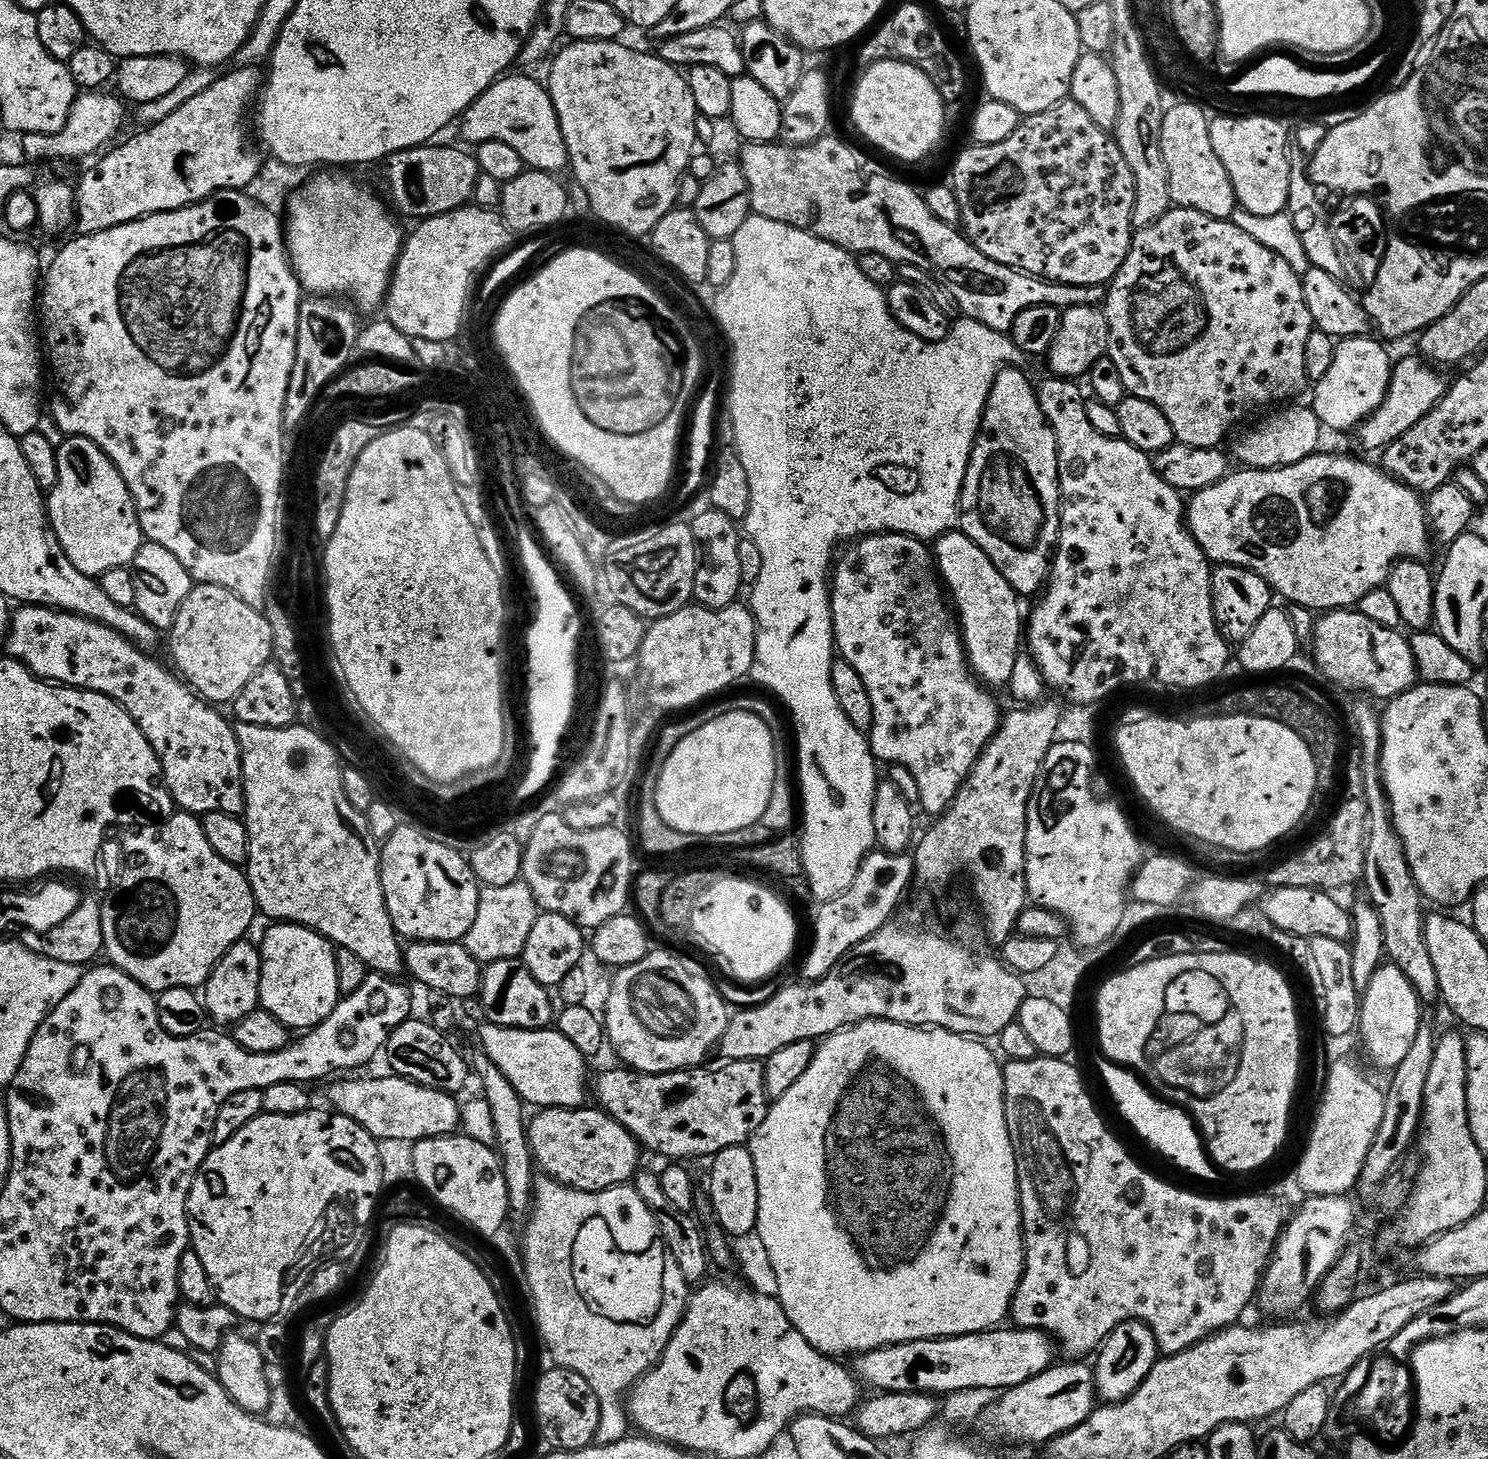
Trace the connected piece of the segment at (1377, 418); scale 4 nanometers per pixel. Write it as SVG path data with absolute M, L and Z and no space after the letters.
M1416 354L1405 360L1397 359L1382 406L1378 406L1378 410L1374 410L1370 418L1361 421L1354 429L1357 446L1364 452L1379 453L1388 448L1390 442L1402 438L1402 434L1406 434L1410 426L1418 426L1418 422L1422 422L1422 418L1426 418L1426 414L1430 414L1430 410L1434 410L1434 406L1438 406L1438 402L1442 402L1442 398L1448 393L1449 377L1444 377L1440 372L1443 371L1437 370L1431 363L1422 362L1421 357Z

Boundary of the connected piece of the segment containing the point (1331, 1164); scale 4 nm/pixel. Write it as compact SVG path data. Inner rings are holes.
M1332 1060L1329 1070L1328 1078L1332 1081L1332 1084L1328 1084L1328 1097L1324 1104L1324 1116L1320 1116L1318 1121L1318 1127L1316 1128L1316 1140L1312 1140L1312 1145L1308 1148L1308 1160L1304 1160L1304 1168L1299 1167L1294 1171L1294 1176L1300 1179L1300 1188L1304 1191L1304 1194L1308 1196L1343 1196L1351 1193L1353 1189L1357 1187L1359 1182L1359 1175L1362 1174L1363 1163L1366 1162L1366 1156L1370 1151L1371 1143L1374 1141L1374 1136L1378 1132L1378 1126L1382 1123L1383 1104L1385 1093L1379 1088L1376 1089L1354 1065L1348 1060Z

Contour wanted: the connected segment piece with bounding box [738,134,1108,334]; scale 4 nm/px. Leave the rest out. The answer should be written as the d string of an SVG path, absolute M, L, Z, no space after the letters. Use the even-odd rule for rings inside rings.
M826 134L821 140L799 146L783 142L748 144L745 152L738 157L738 163L746 174L752 212L762 218L770 218L774 222L782 222L786 226L794 226L798 230L814 234L834 246L845 248L850 253L873 252L882 254L897 265L914 266L928 273L937 285L945 284L967 319L977 320L982 326L1005 334L1011 333L1014 322L1018 314L1022 314L1022 310L1030 310L1039 304L1049 304L1061 310L1078 306L1095 308L1103 305L1108 299L1108 290L1103 284L1052 284L1038 276L1031 276L1010 266L1002 266L986 258L986 254L975 248L959 227L938 222L938 218L930 214L930 206L926 206L919 191L916 193L910 185L887 176L883 166L875 164L866 153L851 148L846 141L832 135Z

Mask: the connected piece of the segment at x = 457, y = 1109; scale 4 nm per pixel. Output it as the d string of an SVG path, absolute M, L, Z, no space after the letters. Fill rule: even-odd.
M387 1074L373 1080L336 1078L327 1085L328 1100L339 1115L358 1122L377 1142L427 1140L429 1136L451 1136L461 1127L462 1104L453 1093L422 1086L405 1076Z

